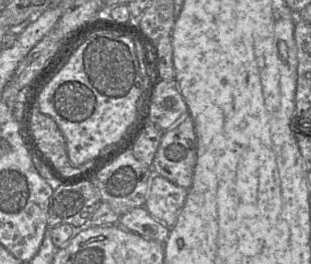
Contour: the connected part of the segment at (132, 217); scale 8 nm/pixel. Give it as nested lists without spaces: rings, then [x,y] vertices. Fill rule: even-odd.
[[[144,207],[134,208],[121,215],[121,227],[148,240],[165,243],[170,235],[170,228],[155,219]]]

